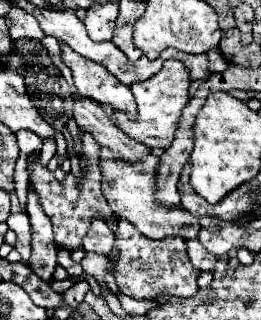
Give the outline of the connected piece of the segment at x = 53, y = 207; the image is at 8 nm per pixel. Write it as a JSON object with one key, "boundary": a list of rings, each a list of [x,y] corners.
{"boundary":[[[81,130],[81,140],[83,140],[83,156],[81,156],[81,170],[83,170],[83,186],[77,184],[73,174],[67,174],[65,184],[59,184],[55,180],[55,176],[47,170],[47,166],[41,166],[39,154],[33,154],[33,164],[29,166],[29,182],[31,188],[39,194],[41,206],[45,210],[45,214],[51,218],[53,222],[53,234],[55,234],[55,242],[59,246],[65,246],[69,252],[73,252],[85,238],[93,216],[113,216],[109,204],[105,202],[103,194],[101,194],[101,170],[99,170],[99,144],[95,142],[95,138],[89,132]]]}

